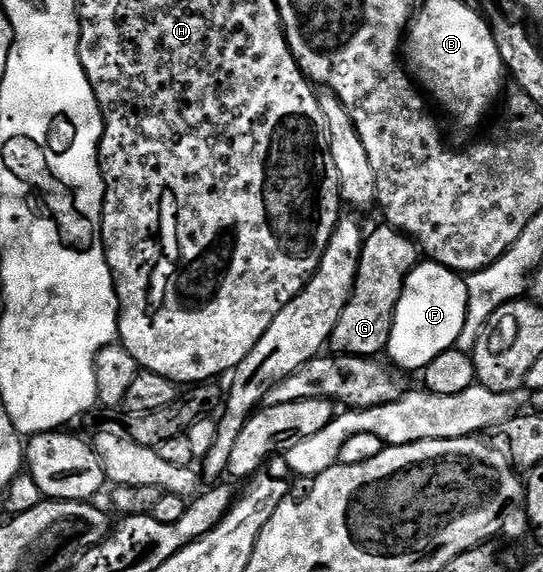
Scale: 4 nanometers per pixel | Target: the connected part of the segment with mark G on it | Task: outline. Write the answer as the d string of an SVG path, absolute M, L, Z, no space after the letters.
M384 223L378 225L374 233L366 236L353 294L329 337L332 352L337 355L377 357L388 350L395 307L401 298L407 275L419 263L417 244L407 234Z

